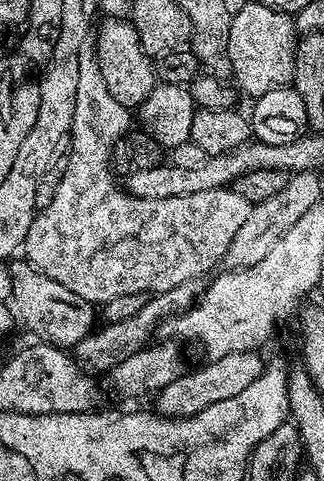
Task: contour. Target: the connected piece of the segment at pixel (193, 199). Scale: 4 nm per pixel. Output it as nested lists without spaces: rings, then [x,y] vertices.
[[[87,41],[83,45],[79,45],[79,85],[75,96],[75,121],[73,122],[71,146],[68,148],[67,158],[63,163],[65,172],[59,181],[59,189],[55,189],[55,197],[51,197],[51,205],[40,208],[37,214],[33,216],[33,224],[25,238],[23,255],[38,271],[55,281],[59,281],[59,285],[67,285],[67,289],[71,289],[71,293],[79,293],[79,297],[83,297],[87,302],[94,305],[110,303],[115,297],[123,297],[127,293],[143,293],[144,291],[156,293],[175,289],[175,285],[183,285],[183,281],[208,276],[214,270],[212,267],[224,260],[227,249],[231,249],[231,241],[235,241],[235,233],[239,233],[243,221],[247,221],[251,206],[246,199],[239,197],[239,193],[235,193],[229,187],[207,189],[183,197],[163,197],[162,199],[144,199],[130,195],[119,182],[118,176],[113,174],[111,166],[113,146],[130,130],[129,115],[131,115],[130,108],[119,105],[119,101],[115,101],[115,97],[111,97],[111,93],[107,93],[107,84],[103,81],[103,73],[99,69],[99,61],[97,60],[96,42]]]

